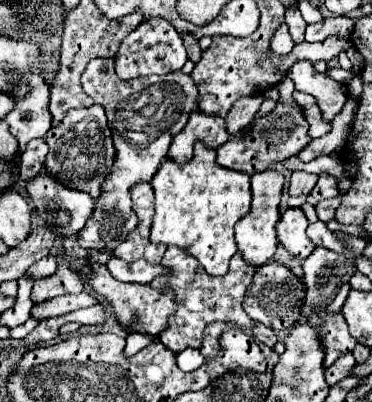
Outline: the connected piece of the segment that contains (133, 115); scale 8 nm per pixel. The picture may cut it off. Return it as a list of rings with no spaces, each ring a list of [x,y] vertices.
[[[96,57],[88,63],[82,75],[82,87],[86,95],[90,95],[94,103],[104,107],[110,125],[120,125],[120,129],[112,129],[112,139],[118,153],[116,163],[108,175],[108,181],[104,181],[104,191],[100,201],[96,201],[94,213],[86,221],[84,229],[78,233],[80,247],[100,251],[114,251],[116,245],[126,239],[126,235],[136,227],[138,219],[130,211],[132,201],[128,195],[128,187],[132,187],[132,183],[150,181],[154,177],[160,163],[168,155],[174,135],[184,129],[188,115],[198,109],[198,87],[188,73],[174,71],[166,75],[120,81],[114,65],[114,57]]]

